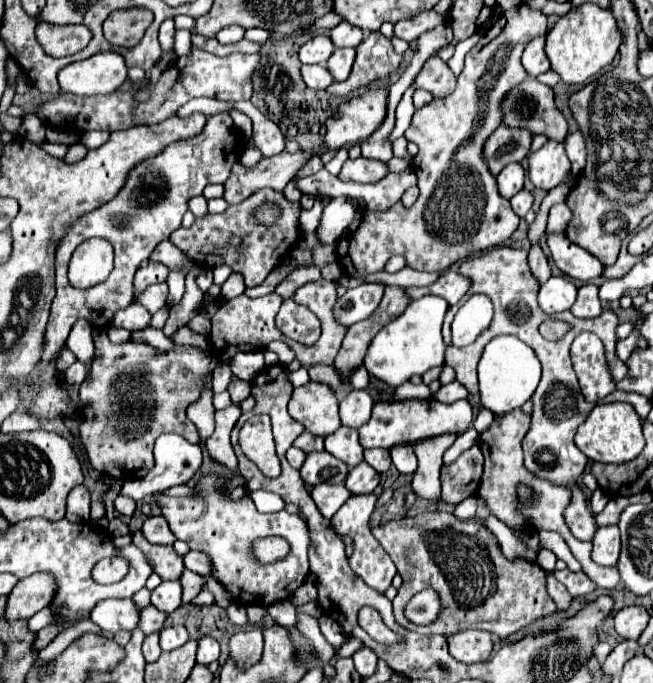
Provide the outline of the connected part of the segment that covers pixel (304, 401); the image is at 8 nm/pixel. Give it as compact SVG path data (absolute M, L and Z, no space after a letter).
M310 381L294 389L288 411L298 423L304 425L306 431L314 435L326 437L340 427L338 395L324 383Z

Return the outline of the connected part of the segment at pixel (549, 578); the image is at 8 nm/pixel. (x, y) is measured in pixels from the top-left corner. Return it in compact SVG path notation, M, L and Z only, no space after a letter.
M546 571L546 587L550 597L556 601L558 609L566 609L570 605L570 593L566 591L566 587L562 587L562 583L558 583L558 579L554 579L552 571Z

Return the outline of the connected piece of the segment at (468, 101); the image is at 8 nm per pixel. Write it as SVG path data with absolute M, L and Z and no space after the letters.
M520 3L504 11L504 15L498 17L492 29L488 29L484 37L480 37L478 45L466 53L466 65L458 77L456 91L444 99L434 99L428 105L416 109L404 137L420 147L418 155L412 161L414 171L418 175L420 197L412 207L405 207L398 201L386 211L360 209L356 213L354 223L348 227L348 235L344 235L342 243L338 243L338 261L344 267L344 273L352 277L362 277L368 273L382 271L392 255L404 255L408 267L416 271L440 271L476 253L488 251L490 247L502 245L506 239L510 239L520 219L512 211L510 203L498 195L496 179L490 175L486 163L482 161L482 147L484 141L492 135L492 131L502 123L502 113L498 109L500 101L512 87L516 87L528 77L524 67L520 65L520 57L526 49L526 43L530 43L530 39L534 39L536 35L546 33L546 15L540 9L532 9Z

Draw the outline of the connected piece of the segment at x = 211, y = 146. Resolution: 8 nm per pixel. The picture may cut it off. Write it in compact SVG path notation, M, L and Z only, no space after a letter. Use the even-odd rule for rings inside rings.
M228 113L212 115L200 135L176 141L168 145L158 157L146 159L140 165L136 165L134 171L130 171L122 191L110 203L86 215L80 215L74 223L70 223L70 227L66 227L66 235L62 235L62 239L56 245L56 297L50 307L42 359L38 361L38 367L34 367L34 371L30 373L30 379L26 379L26 383L18 383L20 393L34 381L38 381L46 367L60 355L60 351L66 345L68 333L78 319L88 319L92 327L106 329L110 325L110 319L114 319L114 311L120 311L134 301L132 281L138 265L150 257L158 243L168 239L170 233L180 227L182 217L188 211L190 197L202 195L202 189L210 183L224 183L230 175L232 165L240 159L246 143L242 135L236 129L232 133L232 129L234 125ZM114 215L126 215L130 219L128 227L114 227L110 221L110 217ZM90 237L102 237L112 243L114 269L106 281L88 289L76 289L68 281L68 261L74 249Z

